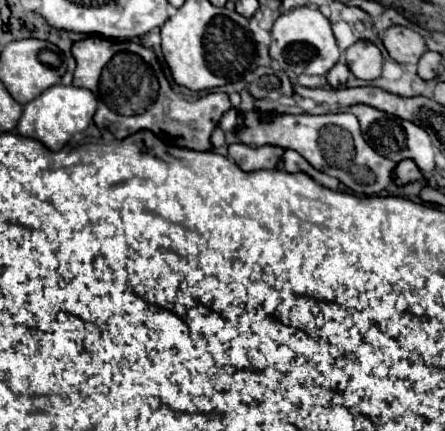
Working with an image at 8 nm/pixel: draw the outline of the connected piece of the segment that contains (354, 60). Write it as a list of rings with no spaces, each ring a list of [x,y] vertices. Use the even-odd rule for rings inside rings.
[[[356,41],[346,49],[346,65],[358,79],[376,79],[382,71],[382,53],[370,41]]]

